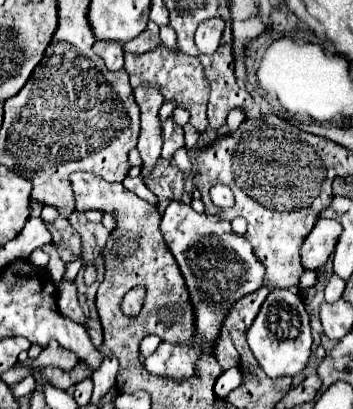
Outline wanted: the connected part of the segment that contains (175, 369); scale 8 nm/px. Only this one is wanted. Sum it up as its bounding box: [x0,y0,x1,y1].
[144,200,264,380]

